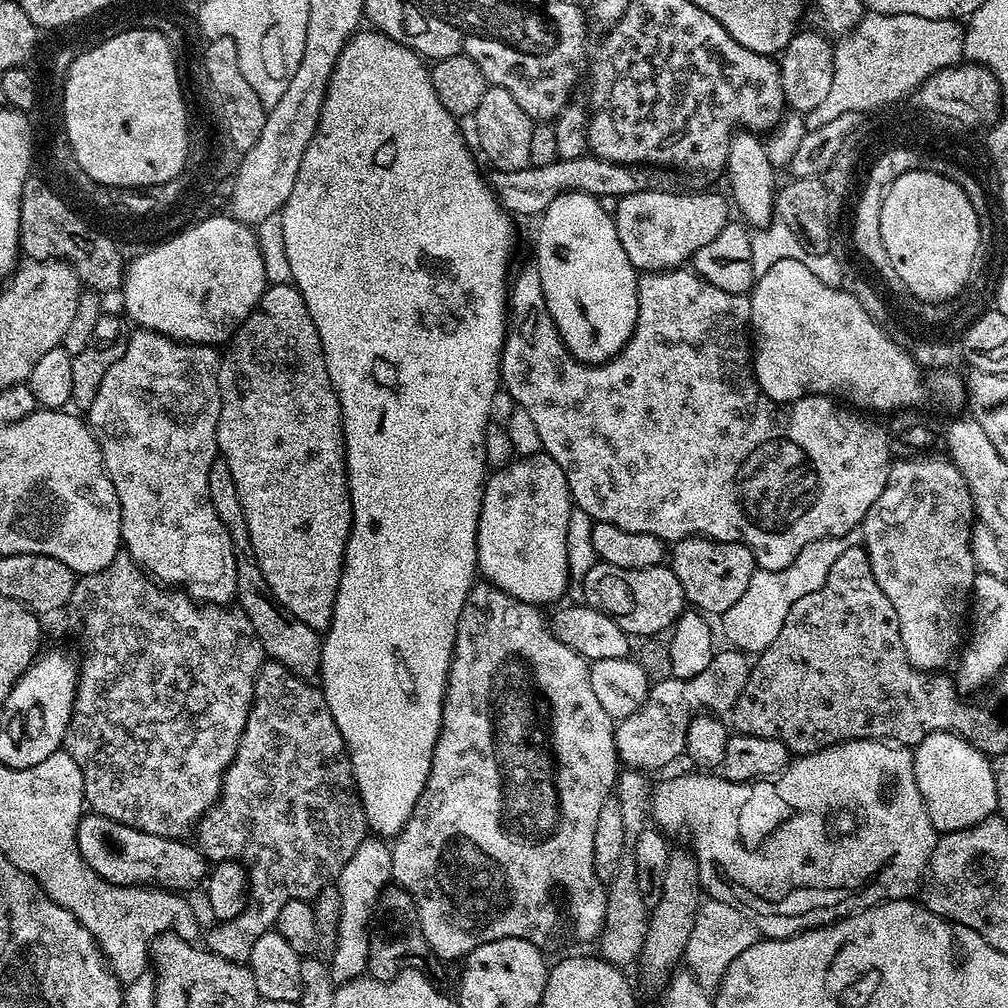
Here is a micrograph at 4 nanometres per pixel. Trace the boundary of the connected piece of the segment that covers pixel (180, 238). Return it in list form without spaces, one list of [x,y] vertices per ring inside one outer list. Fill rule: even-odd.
[[[213,214],[149,247],[141,256],[133,255],[126,268],[122,293],[127,319],[141,329],[186,344],[220,346],[231,341],[241,322],[255,310],[268,285],[255,231],[231,214]]]

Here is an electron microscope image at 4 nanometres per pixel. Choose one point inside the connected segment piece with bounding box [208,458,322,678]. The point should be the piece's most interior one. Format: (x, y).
(288, 641)

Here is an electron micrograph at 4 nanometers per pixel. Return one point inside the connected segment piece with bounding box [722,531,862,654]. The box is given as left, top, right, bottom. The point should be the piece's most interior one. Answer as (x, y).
(753, 622)

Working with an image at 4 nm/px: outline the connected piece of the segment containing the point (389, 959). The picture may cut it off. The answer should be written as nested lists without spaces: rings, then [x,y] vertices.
[[[389,886],[380,893],[374,913],[375,923],[371,925],[367,975],[376,980],[393,980],[406,969],[418,970],[434,982],[444,976],[445,961],[429,948],[426,934],[422,934],[422,922],[418,922],[418,910],[414,898],[399,886]]]

